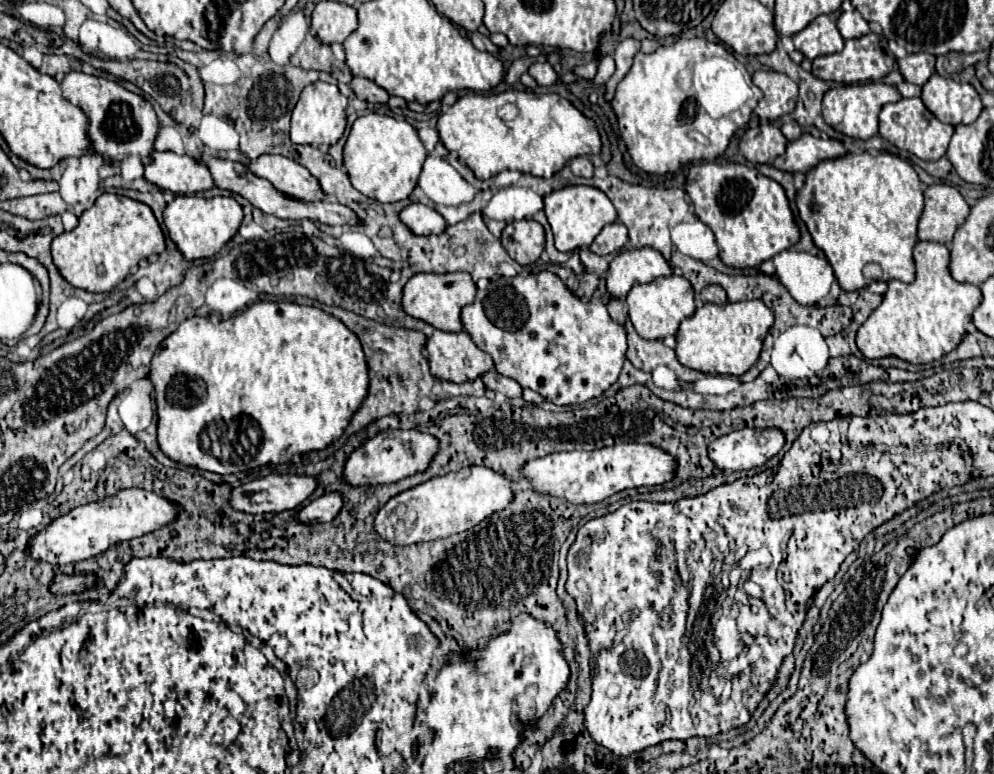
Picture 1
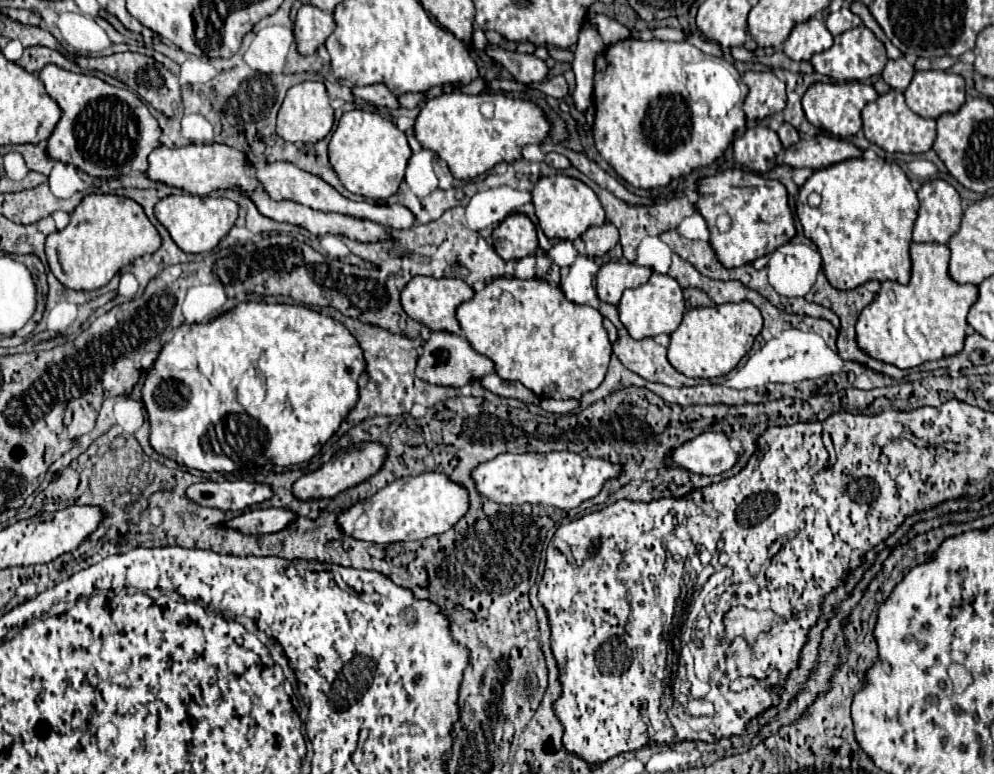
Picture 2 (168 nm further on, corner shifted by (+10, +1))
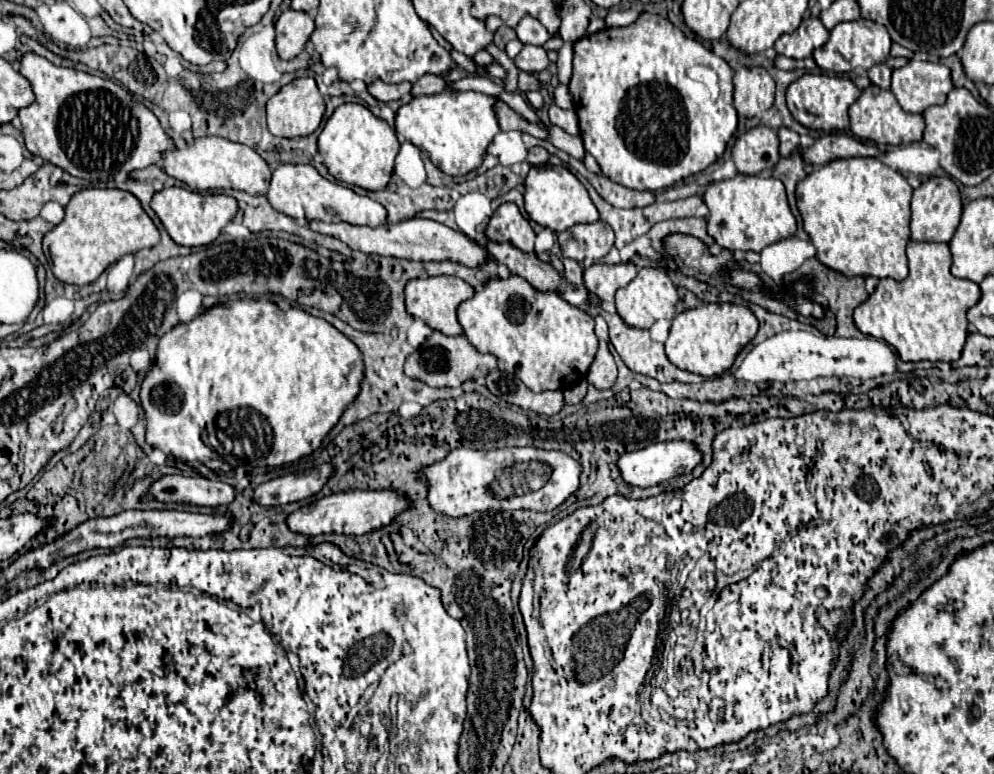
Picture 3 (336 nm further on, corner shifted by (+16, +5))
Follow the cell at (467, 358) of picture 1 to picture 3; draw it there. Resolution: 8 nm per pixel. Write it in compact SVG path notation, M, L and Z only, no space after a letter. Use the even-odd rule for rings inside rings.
M434 331L408 359L404 365L404 373L412 379L418 379L430 387L460 387L468 379L486 377L496 369L496 357L478 353L464 335L448 337L440 331Z

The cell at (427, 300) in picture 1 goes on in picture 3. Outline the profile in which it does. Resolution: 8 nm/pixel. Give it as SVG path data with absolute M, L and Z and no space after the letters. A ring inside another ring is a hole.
M440 275L440 277L424 277L424 279L412 279L406 285L406 311L416 317L422 319L428 327L444 333L444 335L460 335L462 327L456 319L456 307L470 299L474 295L474 289L452 275Z

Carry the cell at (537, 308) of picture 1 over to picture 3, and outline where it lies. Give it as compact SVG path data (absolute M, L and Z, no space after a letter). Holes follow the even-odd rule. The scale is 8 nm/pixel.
M510 275L508 279L490 279L472 299L458 305L458 321L468 341L480 353L492 353L498 359L498 369L516 375L532 391L564 391L578 379L586 377L598 351L594 333L594 317L578 307L572 307L554 291L538 291L526 279Z

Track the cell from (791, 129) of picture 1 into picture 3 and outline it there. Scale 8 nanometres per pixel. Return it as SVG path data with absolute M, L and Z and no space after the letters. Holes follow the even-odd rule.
M780 127L776 133L778 133L778 139L780 139L780 155L782 157L788 157L792 151L798 149L800 137L798 137L796 131L792 131L788 127Z

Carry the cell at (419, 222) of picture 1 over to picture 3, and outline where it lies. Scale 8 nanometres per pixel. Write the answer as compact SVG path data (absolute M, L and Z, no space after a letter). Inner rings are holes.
M280 163L272 171L272 181L270 181L266 199L280 213L294 217L298 221L300 219L320 219L326 223L346 221L352 225L368 225L368 227L380 227L388 221L388 211L378 201L364 195L356 195L350 187L330 183L312 165Z

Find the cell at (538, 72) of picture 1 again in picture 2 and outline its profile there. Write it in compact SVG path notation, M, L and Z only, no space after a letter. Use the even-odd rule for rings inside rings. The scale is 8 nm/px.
M490 47L490 49L486 49L486 53L494 61L502 63L510 71L510 75L520 83L540 83L548 75L546 63L542 59L538 59L536 55L506 51L500 47Z

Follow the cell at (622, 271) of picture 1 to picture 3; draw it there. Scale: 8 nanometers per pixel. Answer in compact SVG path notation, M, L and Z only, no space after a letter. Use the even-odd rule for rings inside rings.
M616 263L616 265L592 265L584 269L584 285L592 295L602 303L614 303L614 293L620 287L626 287L638 275L634 263Z

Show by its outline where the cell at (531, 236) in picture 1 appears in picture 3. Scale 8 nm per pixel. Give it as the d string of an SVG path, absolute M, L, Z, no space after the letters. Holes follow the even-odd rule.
M502 203L488 227L486 227L486 235L492 243L512 243L516 249L524 251L524 253L532 253L534 251L534 231L530 227L530 223L522 217L520 209L514 203Z

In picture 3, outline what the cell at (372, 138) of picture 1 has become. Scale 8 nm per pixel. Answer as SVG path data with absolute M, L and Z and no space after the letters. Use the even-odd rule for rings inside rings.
M360 103L340 105L326 121L318 137L318 151L328 167L328 173L346 185L356 185L364 191L380 191L388 185L398 149L400 143L394 129Z

